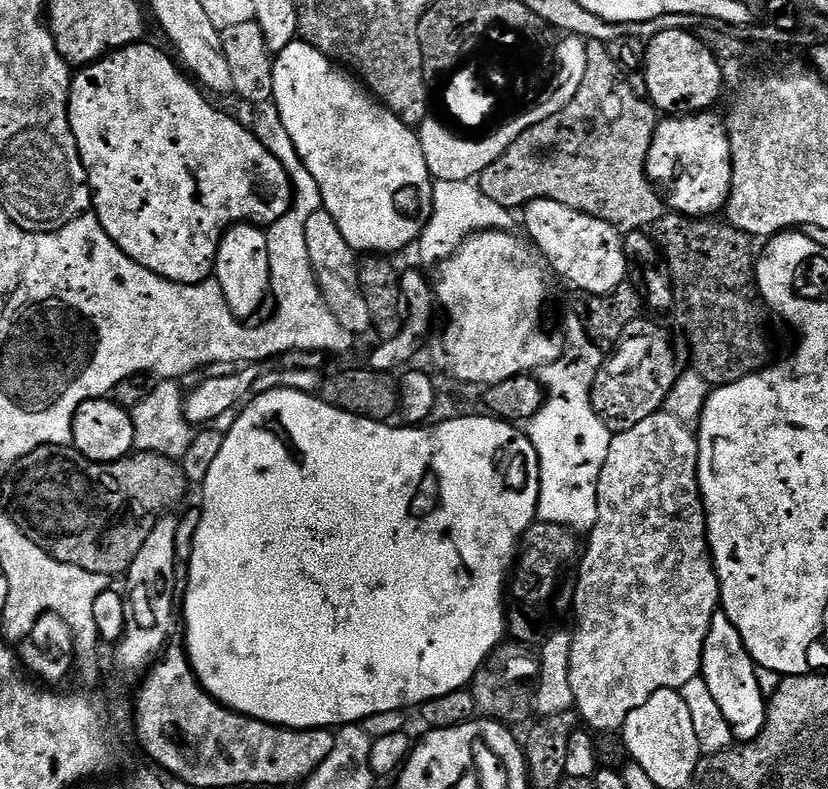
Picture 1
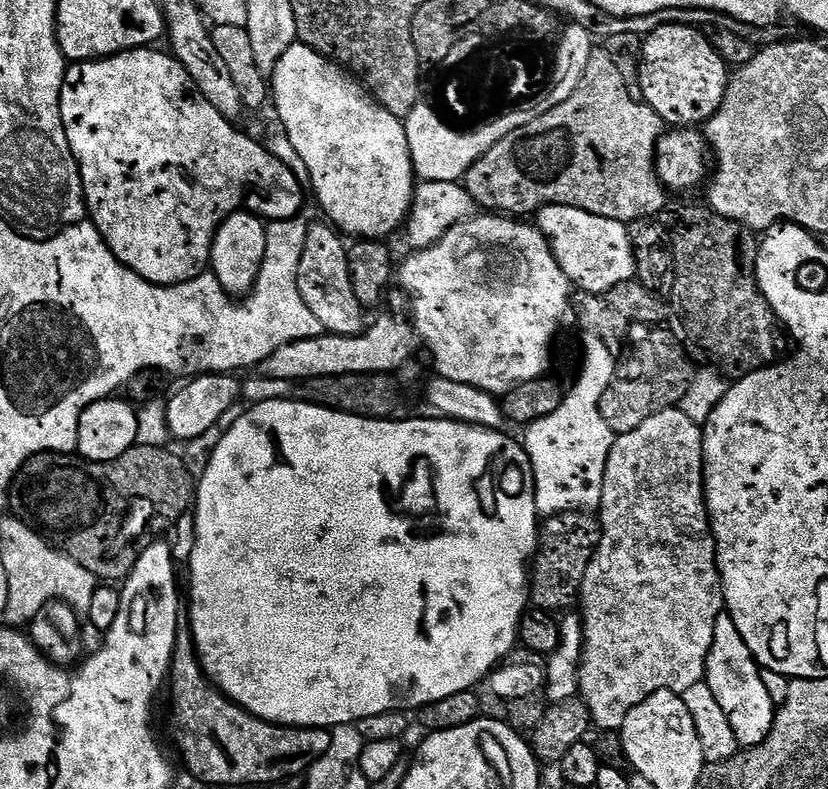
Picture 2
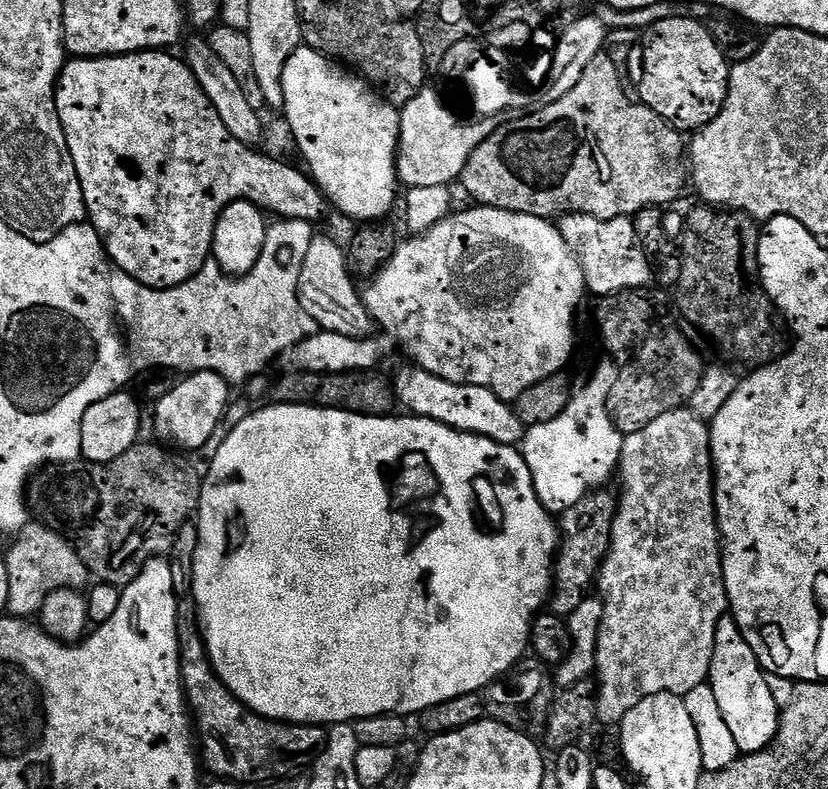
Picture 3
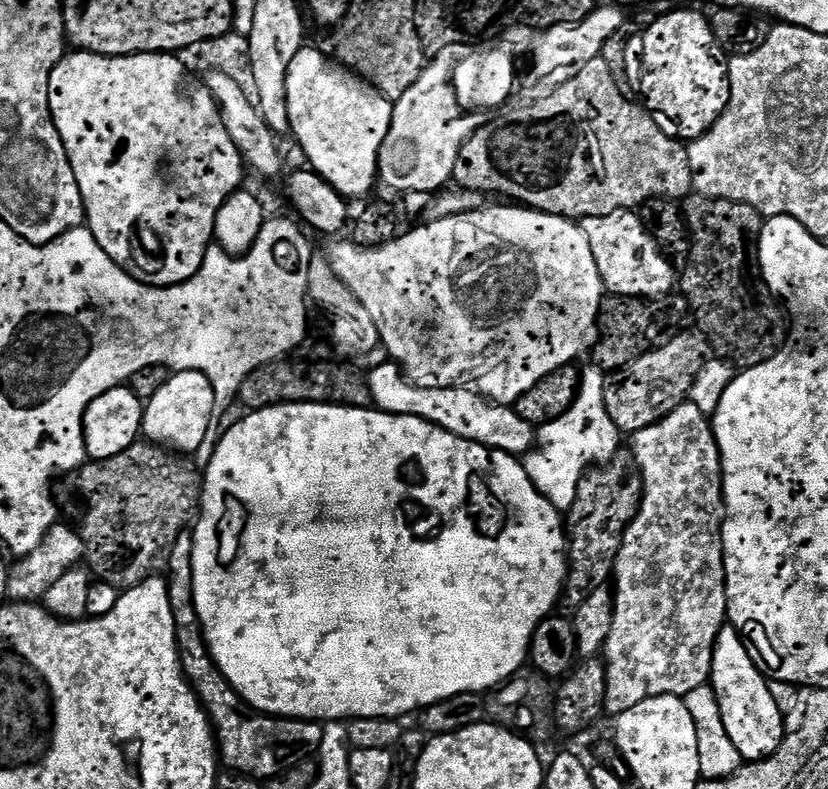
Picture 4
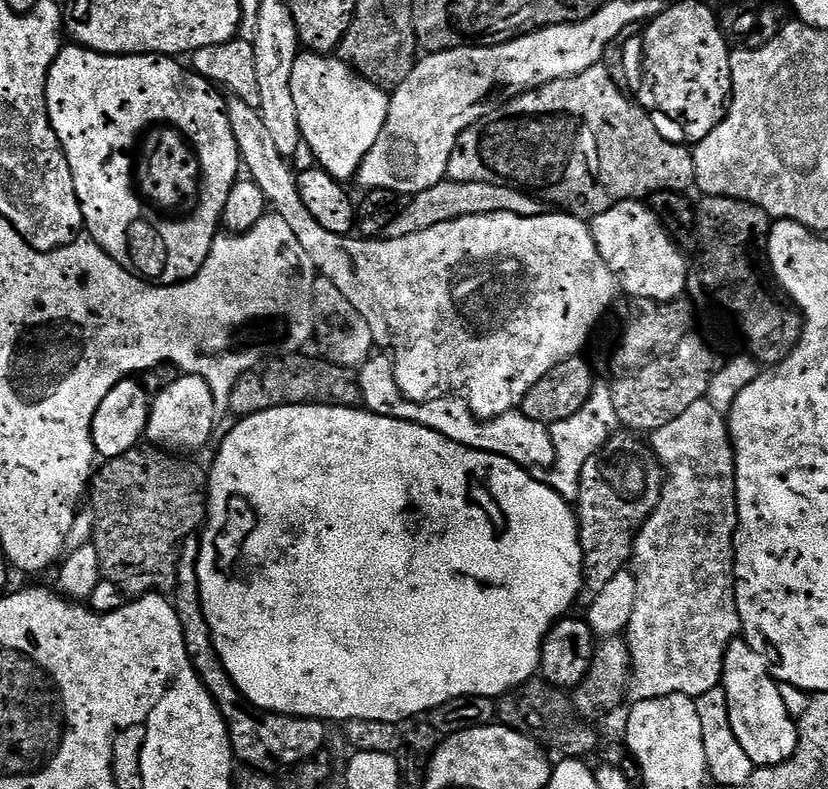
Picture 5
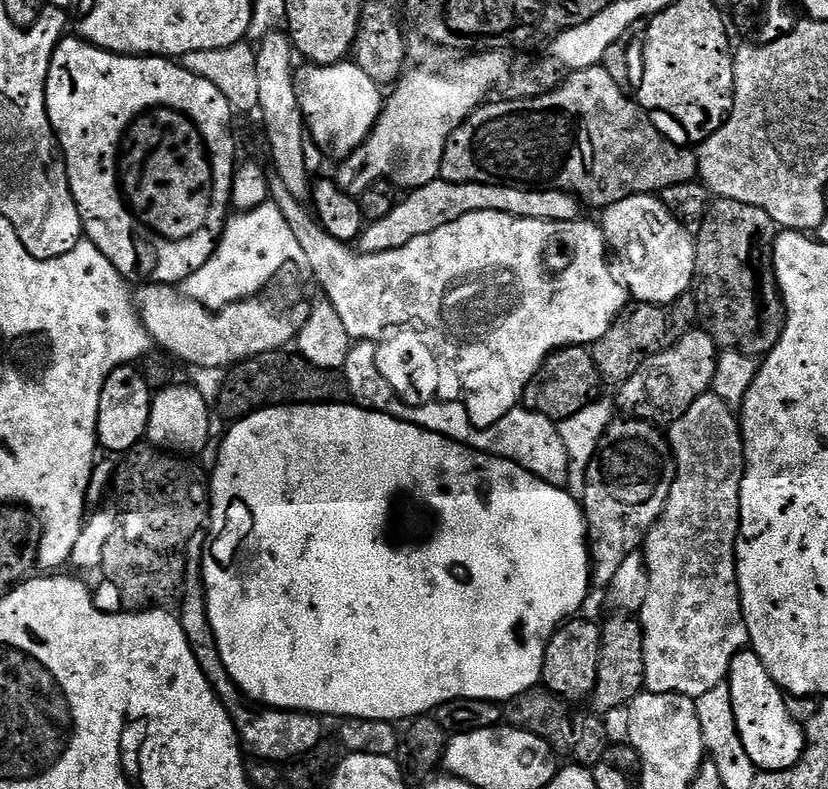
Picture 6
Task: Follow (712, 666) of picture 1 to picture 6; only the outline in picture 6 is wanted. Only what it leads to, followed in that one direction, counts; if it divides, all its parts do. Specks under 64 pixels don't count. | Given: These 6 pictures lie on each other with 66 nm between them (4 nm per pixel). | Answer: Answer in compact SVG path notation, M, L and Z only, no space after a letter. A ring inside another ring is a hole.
M751 650L740 652L732 659L726 681L734 708L734 718L742 746L750 754L750 762L760 772L781 772L800 761L806 747L806 732L796 725L788 713L785 693L770 678L766 666Z

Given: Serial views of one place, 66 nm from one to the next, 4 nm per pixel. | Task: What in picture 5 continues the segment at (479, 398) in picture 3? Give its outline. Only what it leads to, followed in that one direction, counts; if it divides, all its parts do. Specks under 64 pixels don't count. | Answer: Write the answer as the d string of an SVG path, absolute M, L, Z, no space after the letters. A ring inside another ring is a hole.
M373 355L365 364L360 365L358 375L363 407L374 413L375 416L389 416L395 420L421 424L462 446L505 456L520 465L521 468L529 470L551 469L552 463L556 460L556 451L549 425L534 422L534 418L526 418L519 410L507 412L493 420L478 420L469 410L467 399L456 394L440 394L435 398L424 400L420 404L408 400L398 390L398 382L392 373L392 361L387 355Z

